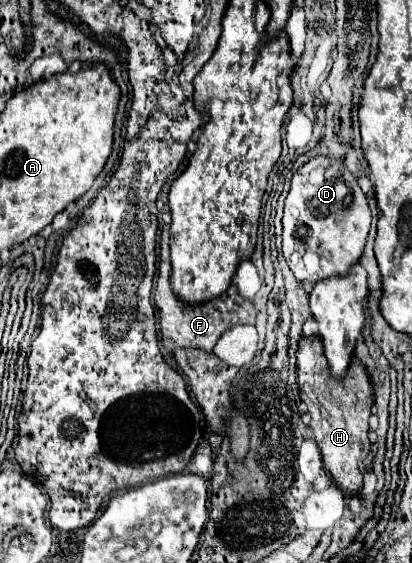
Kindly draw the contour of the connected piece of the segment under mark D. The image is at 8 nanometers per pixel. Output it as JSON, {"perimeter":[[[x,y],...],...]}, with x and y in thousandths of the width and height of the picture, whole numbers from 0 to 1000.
{"perimeter":[[[765,279],[706,318],[687,382],[687,453],[731,503],[837,492],[871,467],[900,403],[900,375],[881,339],[833,286]]]}

